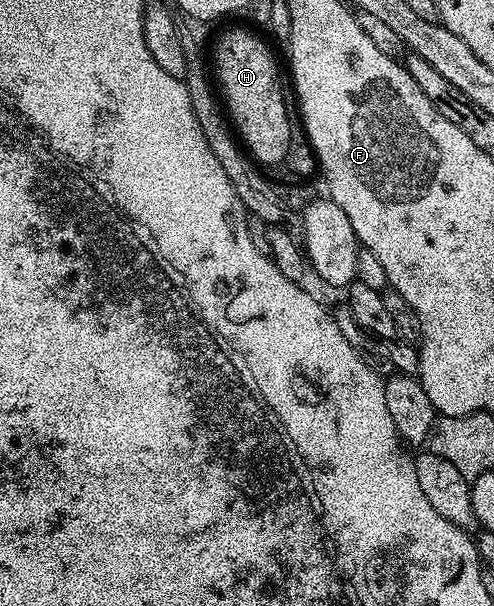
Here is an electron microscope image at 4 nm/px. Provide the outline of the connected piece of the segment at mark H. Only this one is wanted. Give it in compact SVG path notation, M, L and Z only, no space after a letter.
M229 29L218 37L216 34L215 43L216 39L217 46L214 44L211 49L211 69L219 86L228 120L240 144L248 150L254 162L262 166L280 166L291 143L291 109L290 106L285 106L281 73L277 70L277 61L273 58L272 51L249 29Z

